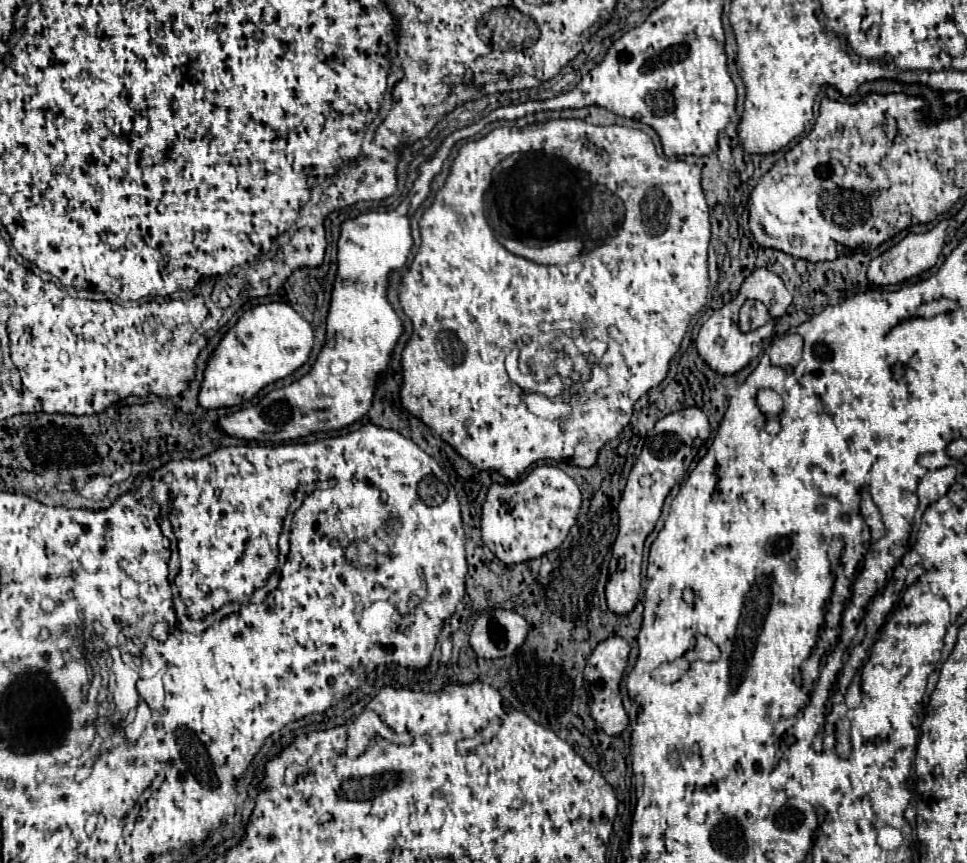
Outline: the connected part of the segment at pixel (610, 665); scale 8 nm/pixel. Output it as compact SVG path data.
M613 636L597 644L597 648L593 650L585 666L585 680L589 682L589 692L591 692L591 704L589 704L591 716L609 736L621 734L629 724L629 718L621 704L621 692L619 692L619 684L623 678L623 670L627 666L627 658L629 658L629 644L623 638Z

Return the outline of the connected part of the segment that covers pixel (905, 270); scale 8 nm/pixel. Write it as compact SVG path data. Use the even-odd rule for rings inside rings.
M947 220L940 221L929 232L923 232L923 234L907 234L899 244L891 246L887 252L883 252L881 256L873 258L871 264L869 264L869 270L867 270L867 278L873 282L873 284L899 284L907 278L913 278L921 272L927 272L929 268L935 266L943 246L945 246L946 239Z

